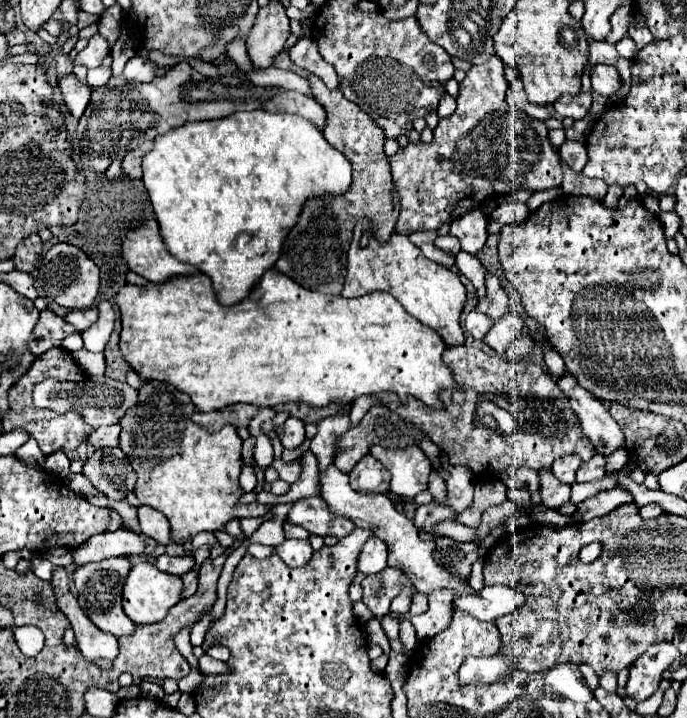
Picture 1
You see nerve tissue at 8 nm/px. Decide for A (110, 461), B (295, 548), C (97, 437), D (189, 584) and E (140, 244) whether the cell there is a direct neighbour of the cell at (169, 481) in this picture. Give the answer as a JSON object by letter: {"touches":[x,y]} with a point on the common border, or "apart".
{"A":{"touches":[131,466]},"B":"apart","C":{"touches":[120,434]},"D":"apart","E":{"touches":[175,388]}}

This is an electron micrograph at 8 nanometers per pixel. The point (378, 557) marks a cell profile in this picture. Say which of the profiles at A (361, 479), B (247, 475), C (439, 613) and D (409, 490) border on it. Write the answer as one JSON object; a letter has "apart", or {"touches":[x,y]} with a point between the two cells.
{"A":"apart","B":"apart","C":"apart","D":"apart"}

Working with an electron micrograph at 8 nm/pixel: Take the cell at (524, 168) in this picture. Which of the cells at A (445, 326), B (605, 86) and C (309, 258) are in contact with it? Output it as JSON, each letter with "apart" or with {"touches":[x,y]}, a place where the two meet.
{"A":{"touches":[400,233]},"B":"apart","C":{"touches":[396,191]}}

